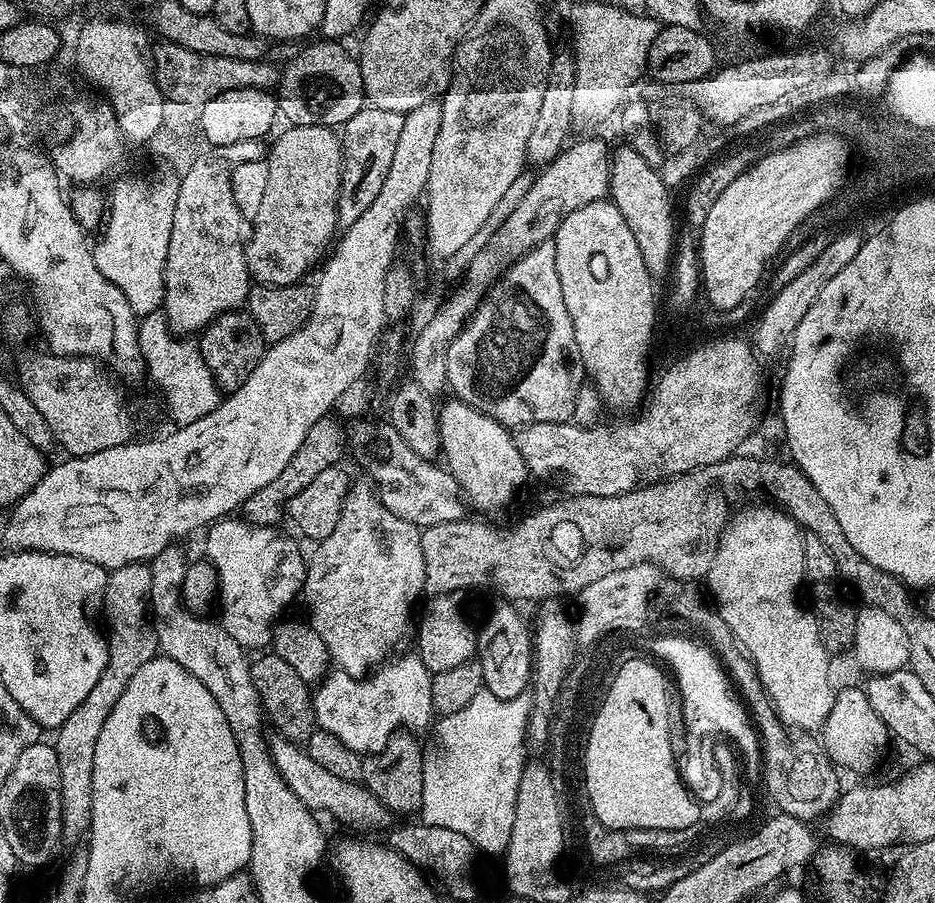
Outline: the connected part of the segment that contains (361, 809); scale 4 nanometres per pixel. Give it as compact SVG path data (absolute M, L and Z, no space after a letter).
M279 734L269 739L268 749L274 766L278 766L278 774L282 774L286 786L290 786L290 790L294 790L297 798L302 798L304 805L312 809L313 813L325 812L326 815L333 816L334 819L341 820L352 828L389 827L388 807L378 802L378 798L374 798L374 794L370 794L370 790L364 787L363 783L335 777L334 774L330 774L330 770L326 770L326 766L318 766L318 762L310 758L307 747Z

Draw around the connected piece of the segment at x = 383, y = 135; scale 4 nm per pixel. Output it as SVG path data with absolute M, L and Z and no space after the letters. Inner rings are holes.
M365 106L342 126L342 143L344 146L344 161L342 162L342 182L338 190L338 206L336 219L341 229L349 228L366 209L370 202L378 198L382 190L382 182L386 182L386 173L390 171L390 161L394 159L394 149L402 130L404 113L394 110L378 110Z

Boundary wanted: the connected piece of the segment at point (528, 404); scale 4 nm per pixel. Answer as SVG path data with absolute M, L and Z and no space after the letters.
M555 243L539 244L532 248L525 256L513 260L506 268L503 275L488 290L487 296L480 301L480 307L472 313L464 329L450 342L448 347L448 361L446 362L446 374L448 375L447 387L452 388L451 395L480 412L485 412L490 418L494 418L505 426L523 426L525 424L537 424L538 422L558 422L559 424L571 421L572 411L575 406L575 398L578 389L577 382L572 381L572 372L568 369L568 351L574 348L574 326L571 325L570 315L562 300L562 287L558 278L557 263L555 261Z

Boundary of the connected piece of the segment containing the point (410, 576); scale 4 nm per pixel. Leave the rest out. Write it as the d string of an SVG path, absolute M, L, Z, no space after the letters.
M360 480L349 487L348 492L344 495L344 505L340 511L338 522L334 526L334 530L330 530L330 534L322 541L315 545L316 553L310 556L306 564L304 574L304 587L302 589L302 600L308 603L308 616L312 629L316 631L322 638L322 642L328 647L329 657L334 661L335 667L339 671L350 674L357 678L364 678L369 675L377 666L385 663L389 659L392 647L403 638L408 632L408 627L413 627L414 616L412 620L412 607L416 604L420 592L425 591L424 587L424 563L422 562L422 542L420 541L421 529L415 524L406 522L402 518L398 518L398 514L394 514L388 505L380 501L379 495L371 483L368 484L364 480Z

